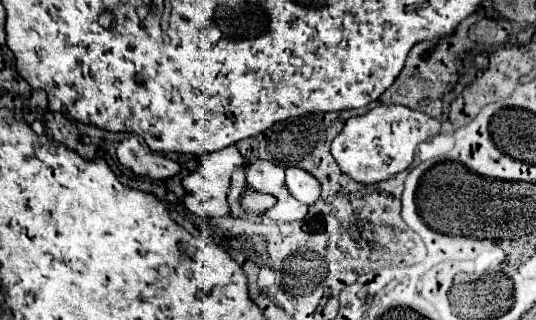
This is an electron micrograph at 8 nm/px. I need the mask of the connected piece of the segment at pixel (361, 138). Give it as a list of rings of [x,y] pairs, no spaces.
[[[379,105],[361,117],[351,117],[345,123],[343,131],[333,141],[333,157],[341,171],[351,175],[355,181],[363,185],[379,183],[399,171],[405,171],[413,161],[417,145],[427,141],[427,137],[435,137],[439,131],[439,121],[421,111],[403,105]]]

